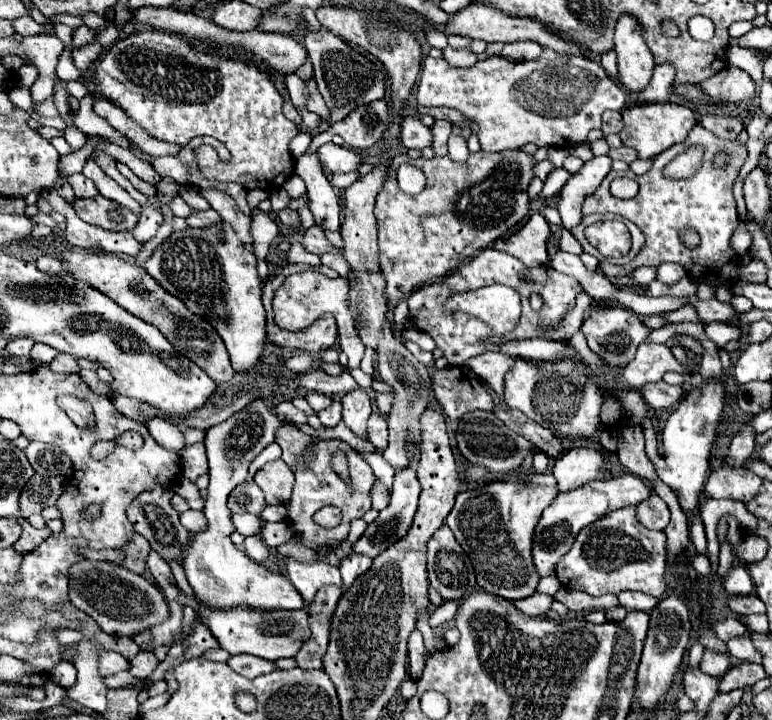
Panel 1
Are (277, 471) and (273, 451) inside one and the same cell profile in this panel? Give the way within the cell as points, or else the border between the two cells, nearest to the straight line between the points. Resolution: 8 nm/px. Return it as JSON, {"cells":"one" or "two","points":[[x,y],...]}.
{"cells":"two","points":[[253,481],[256,472],[264,464],[281,459]]}

